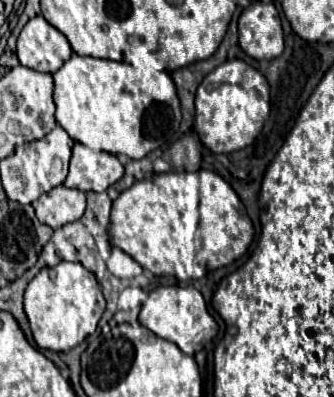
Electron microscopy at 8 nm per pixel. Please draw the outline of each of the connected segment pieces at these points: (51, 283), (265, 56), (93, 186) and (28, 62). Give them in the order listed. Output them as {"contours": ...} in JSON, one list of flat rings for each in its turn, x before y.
{"contours":[[[59,262,53,268,43,268,27,286,25,290,25,314,31,324,33,340,37,342,39,348,53,350,53,352,67,352,81,344,89,334,95,332,97,322,100,321,106,309,106,300,101,292,97,278,85,270,77,262]],[[253,2,239,16,239,46,255,60,273,60,283,52,283,28,273,4]],[[75,144,65,186,77,188,81,192,105,192,121,176,123,164,117,160,117,156]],[[41,14,31,18,17,38,17,58,23,66,37,72,57,72,73,50,67,38,53,28]]]}

